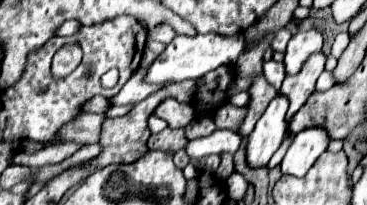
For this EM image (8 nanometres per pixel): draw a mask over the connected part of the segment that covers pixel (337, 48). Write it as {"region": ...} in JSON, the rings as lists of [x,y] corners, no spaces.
{"region":[[[347,32],[340,33],[339,35],[337,35],[337,37],[335,38],[335,40],[333,42],[330,54],[334,58],[339,59],[340,56],[342,55],[343,51],[345,50],[345,48],[349,44],[349,41],[350,41],[350,37]]]}

